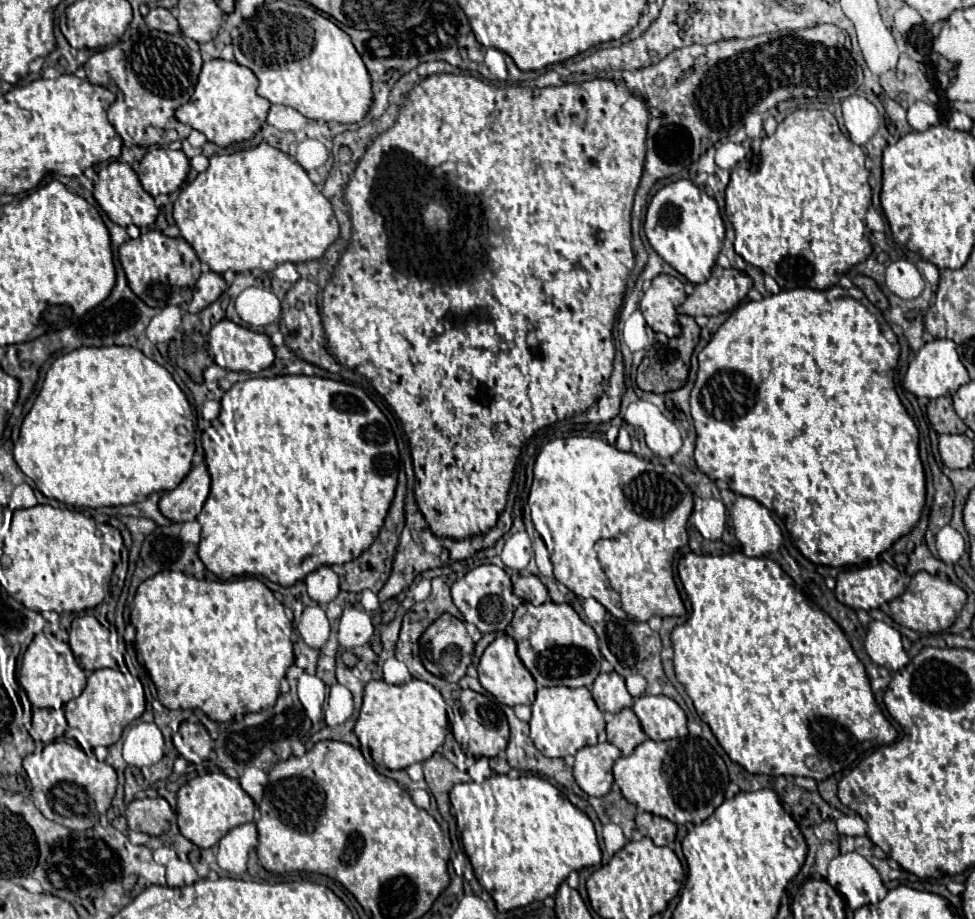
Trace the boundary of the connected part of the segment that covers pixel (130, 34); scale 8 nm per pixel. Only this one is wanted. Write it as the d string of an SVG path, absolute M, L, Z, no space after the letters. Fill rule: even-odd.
M132 24L124 36L118 40L118 44L104 48L90 56L84 64L86 78L90 84L100 84L116 94L116 100L108 108L108 120L120 134L123 145L132 148L134 146L160 146L168 148L174 140L184 140L190 134L190 126L178 122L174 118L174 110L182 104L186 104L194 92L198 74L202 70L202 56L200 52L194 52L188 48L184 38L180 34L166 34L158 30L148 30L144 24Z

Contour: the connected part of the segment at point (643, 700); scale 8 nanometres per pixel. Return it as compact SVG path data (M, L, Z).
M640 696L634 700L632 710L652 740L670 740L688 734L684 710L668 696Z

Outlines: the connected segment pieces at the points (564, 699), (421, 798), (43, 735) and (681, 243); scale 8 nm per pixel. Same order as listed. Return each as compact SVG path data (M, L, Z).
M538 688L532 704L530 738L534 746L548 758L564 758L576 754L586 744L596 744L598 734L604 730L604 714L592 700L586 688Z
M417 789L409 792L414 804L418 808L422 808L426 811L429 811L431 808L431 796L430 794L423 789Z
M33 709L29 734L34 741L48 744L62 737L67 727L63 709Z
M690 180L672 182L654 194L648 204L644 232L660 258L694 284L702 284L710 278L710 270L724 242L724 222L716 200Z

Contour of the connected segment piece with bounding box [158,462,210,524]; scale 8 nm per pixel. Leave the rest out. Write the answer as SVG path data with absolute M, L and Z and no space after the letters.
M198 464L190 474L170 492L164 492L158 506L160 512L178 524L196 520L210 492L210 474L206 464Z

